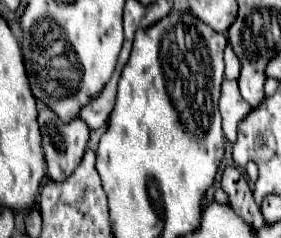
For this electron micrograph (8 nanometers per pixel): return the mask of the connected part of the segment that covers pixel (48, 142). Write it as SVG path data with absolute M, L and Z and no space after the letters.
M37 102L37 108L47 176L53 182L63 182L83 158L89 140L89 126L81 118L63 124L43 102Z

